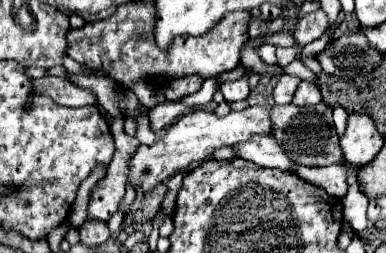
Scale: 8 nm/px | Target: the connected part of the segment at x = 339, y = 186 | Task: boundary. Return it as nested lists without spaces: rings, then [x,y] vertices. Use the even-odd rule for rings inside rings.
[[[340,164],[324,166],[324,168],[298,166],[296,174],[300,178],[304,178],[306,182],[312,182],[314,186],[322,186],[330,196],[342,198],[342,196],[346,196],[346,190],[348,190],[348,184],[346,184],[348,170],[358,172],[360,168],[356,168],[356,166],[340,166]]]

